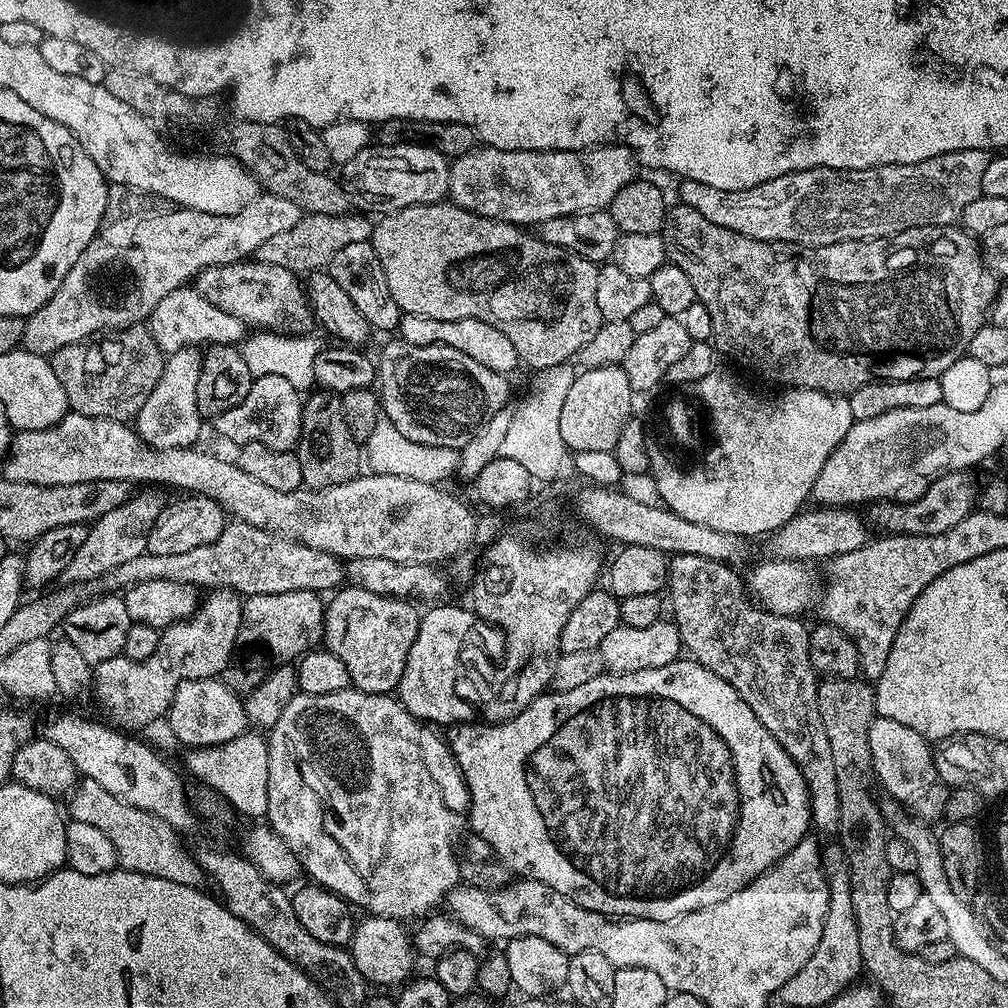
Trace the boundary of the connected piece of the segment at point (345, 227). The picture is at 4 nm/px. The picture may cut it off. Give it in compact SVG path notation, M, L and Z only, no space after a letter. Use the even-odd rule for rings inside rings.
M304 214L290 230L282 230L275 238L270 238L258 246L254 259L266 266L282 266L282 270L290 270L297 274L307 274L327 269L332 263L334 254L342 250L342 246L350 246L350 242L369 242L372 239L373 221L364 214Z

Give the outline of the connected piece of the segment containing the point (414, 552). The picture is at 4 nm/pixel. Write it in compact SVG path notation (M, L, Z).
M69 411L54 426L50 426L46 430L26 430L25 432L17 431L12 437L12 442L8 450L8 455L3 461L4 472L3 479L13 480L14 482L26 482L27 484L37 484L38 486L74 486L74 482L94 482L102 478L118 478L129 482L137 482L136 480L145 480L145 485L156 486L152 484L169 484L172 488L185 488L183 491L188 494L197 496L205 496L214 502L218 502L221 508L229 517L235 518L239 523L249 524L250 526L258 526L262 530L270 530L277 532L279 536L289 536L292 540L302 542L306 546L314 546L314 550L326 550L326 554L340 557L341 561L347 562L357 560L358 558L390 558L390 562L402 562L403 564L430 564L433 566L443 565L443 560L452 560L455 556L460 556L472 544L472 539L476 536L476 520L472 517L472 512L459 500L456 496L451 496L448 492L443 492L443 487L427 484L426 482L414 482L414 478L402 478L401 476L391 476L390 474L361 474L355 476L350 482L342 482L338 486L330 486L329 488L310 488L302 486L296 492L283 492L282 490L274 490L270 486L265 486L262 482L258 482L258 478L254 478L251 474L246 474L246 470L242 470L239 463L223 460L220 456L211 456L208 452L199 452L199 447L191 448L151 448L149 444L144 443L136 434L135 427L129 426L122 420L111 420L110 418L98 418L97 416L87 416L81 412Z

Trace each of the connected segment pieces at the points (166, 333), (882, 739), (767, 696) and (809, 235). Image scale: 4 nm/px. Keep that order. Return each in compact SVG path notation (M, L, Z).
M185 286L170 290L158 306L154 306L151 316L146 321L149 334L158 342L158 346L165 354L171 354L191 346L210 344L239 345L246 336L246 326L234 314L226 314L226 310L218 310L202 294L198 294L195 286Z
M876 716L870 726L870 758L875 779L888 791L887 795L897 802L915 802L926 786L937 783L936 767L932 757L933 745L918 730L894 722L894 718Z
M698 554L669 559L666 604L680 632L683 651L738 690L808 783L813 825L835 833L840 827L838 782L830 738L826 738L816 705L818 673L810 662L809 625L804 625L803 619L779 616L757 606L746 595L736 570L710 558L698 558Z
M954 150L950 154L938 154L938 158L926 158L926 162L891 164L866 170L811 168L782 174L782 178L737 192L717 190L714 186L706 186L706 182L681 179L678 200L690 206L690 210L698 210L706 222L714 222L714 226L734 230L755 240L794 244L800 248L830 246L847 240L887 240L911 228L955 225L962 210L981 196L982 170L986 170L989 159L985 150Z

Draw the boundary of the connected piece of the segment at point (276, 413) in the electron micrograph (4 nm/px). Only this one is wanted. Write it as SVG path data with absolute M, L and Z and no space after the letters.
M278 374L257 376L250 386L250 394L238 402L238 406L230 406L226 414L215 417L216 432L233 446L262 442L262 446L270 446L270 450L291 452L300 441L302 430L302 410L304 400L302 394L286 378L278 378Z

